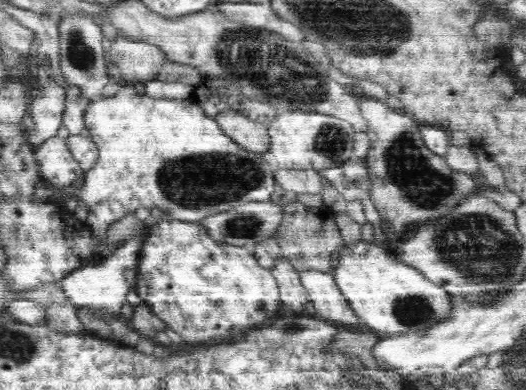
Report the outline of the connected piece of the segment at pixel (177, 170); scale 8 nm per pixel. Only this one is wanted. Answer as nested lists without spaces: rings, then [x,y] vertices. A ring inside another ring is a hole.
[[[128,85],[119,89],[113,96],[101,98],[98,101],[92,100],[85,109],[84,127],[89,130],[91,140],[93,140],[97,146],[98,158],[94,166],[83,173],[84,183],[80,188],[77,199],[80,203],[85,204],[89,208],[87,223],[93,235],[101,241],[105,241],[109,225],[116,223],[119,219],[123,219],[123,217],[127,215],[133,214],[134,210],[139,209],[139,207],[159,207],[161,211],[167,213],[172,219],[183,222],[201,222],[211,215],[231,211],[235,209],[235,207],[243,205],[243,203],[267,201],[270,199],[271,195],[273,195],[275,187],[278,187],[277,182],[275,182],[275,176],[273,176],[274,172],[271,170],[271,165],[265,160],[263,154],[252,154],[245,150],[245,148],[241,148],[237,142],[234,142],[233,139],[225,134],[216,119],[213,120],[205,114],[203,108],[199,106],[198,101],[194,98],[157,99],[149,97],[144,93],[140,94],[135,86]]]

